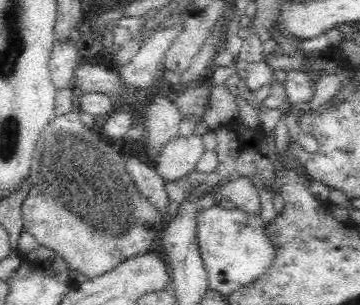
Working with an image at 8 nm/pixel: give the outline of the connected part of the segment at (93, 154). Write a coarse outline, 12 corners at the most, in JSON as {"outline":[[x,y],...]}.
{"outline":[[75,109],[41,133],[23,230],[89,280],[165,216]]}

